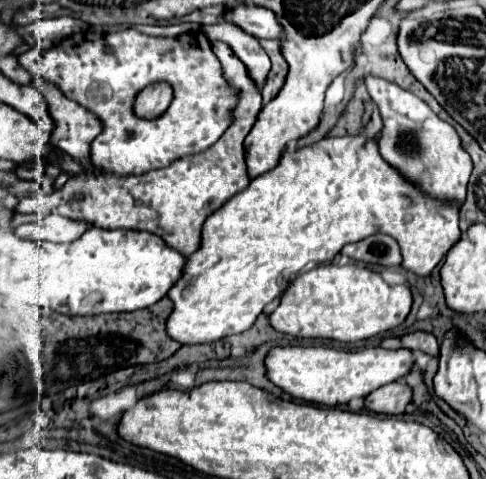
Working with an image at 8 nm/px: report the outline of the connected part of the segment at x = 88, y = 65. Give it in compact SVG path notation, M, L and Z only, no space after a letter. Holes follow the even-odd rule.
M88 30L74 34L60 44L42 50L32 48L18 56L18 62L34 76L40 74L62 90L68 100L94 112L102 122L102 134L92 142L88 164L64 154L54 162L70 178L82 172L144 174L164 168L172 160L196 154L212 146L232 122L232 110L238 102L237 90L222 78L220 60L202 32L188 32L178 38L154 38L136 30L104 34ZM150 82L168 82L174 88L174 100L160 118L144 120L134 114L134 98Z

